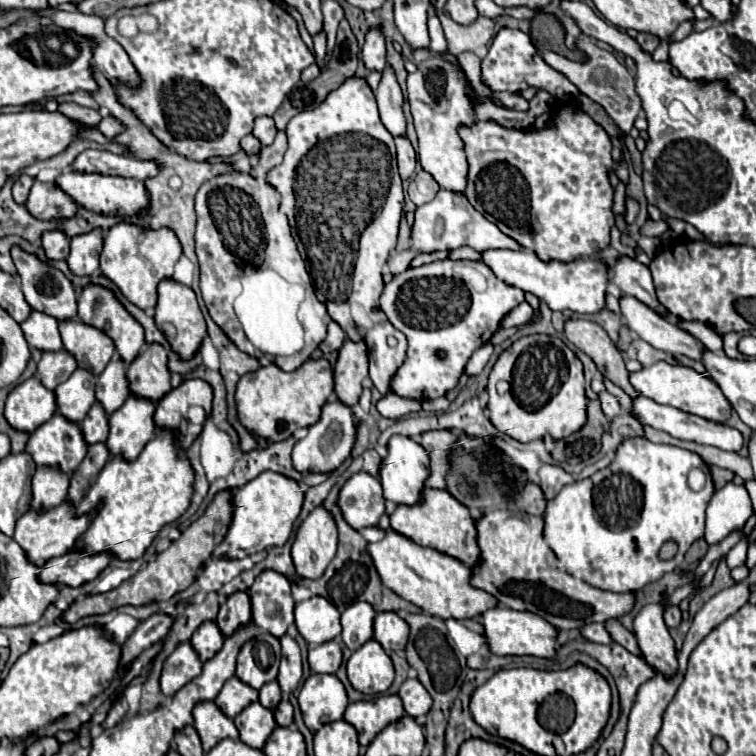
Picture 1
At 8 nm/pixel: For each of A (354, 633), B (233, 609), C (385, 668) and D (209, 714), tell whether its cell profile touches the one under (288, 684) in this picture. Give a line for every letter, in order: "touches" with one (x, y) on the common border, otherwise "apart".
A: apart
B: apart
C: apart
D: apart

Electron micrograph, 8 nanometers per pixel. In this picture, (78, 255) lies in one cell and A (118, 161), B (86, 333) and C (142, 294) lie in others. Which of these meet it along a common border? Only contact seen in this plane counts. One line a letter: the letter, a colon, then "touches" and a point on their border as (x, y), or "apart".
A: apart
B: apart
C: touches (101, 251)

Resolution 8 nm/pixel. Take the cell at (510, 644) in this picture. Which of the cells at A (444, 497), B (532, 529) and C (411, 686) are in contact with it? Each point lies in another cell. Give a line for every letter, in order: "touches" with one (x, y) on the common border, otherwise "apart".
A: apart
B: touches (531, 612)
C: apart

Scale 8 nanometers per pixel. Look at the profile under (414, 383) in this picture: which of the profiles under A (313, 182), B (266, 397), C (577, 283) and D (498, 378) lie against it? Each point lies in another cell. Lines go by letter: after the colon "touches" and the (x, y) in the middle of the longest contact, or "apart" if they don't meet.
A: touches (398, 331)
B: apart
C: touches (501, 279)
D: apart

